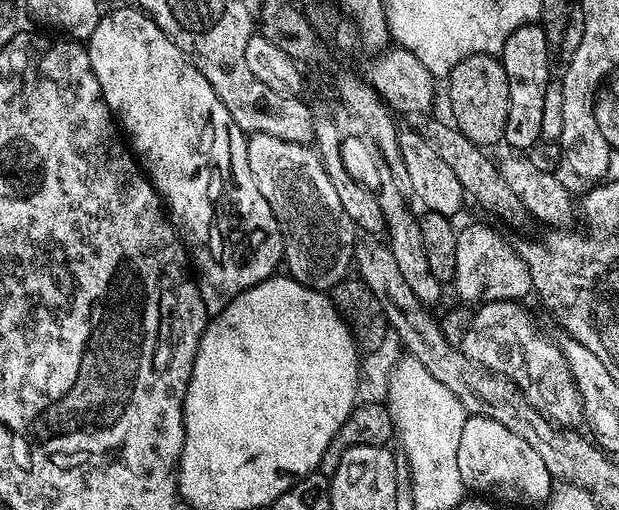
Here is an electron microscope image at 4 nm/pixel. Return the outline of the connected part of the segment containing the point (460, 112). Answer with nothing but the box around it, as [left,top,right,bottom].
[447,54,510,148]

